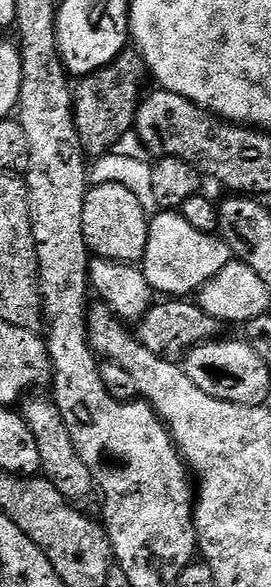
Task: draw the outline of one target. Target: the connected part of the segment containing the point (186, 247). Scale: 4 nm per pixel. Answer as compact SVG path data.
M160 211L148 222L148 242L144 252L142 268L150 287L160 295L172 299L184 299L199 294L200 288L222 267L234 260L232 249L223 237L216 233L198 231L178 211Z

